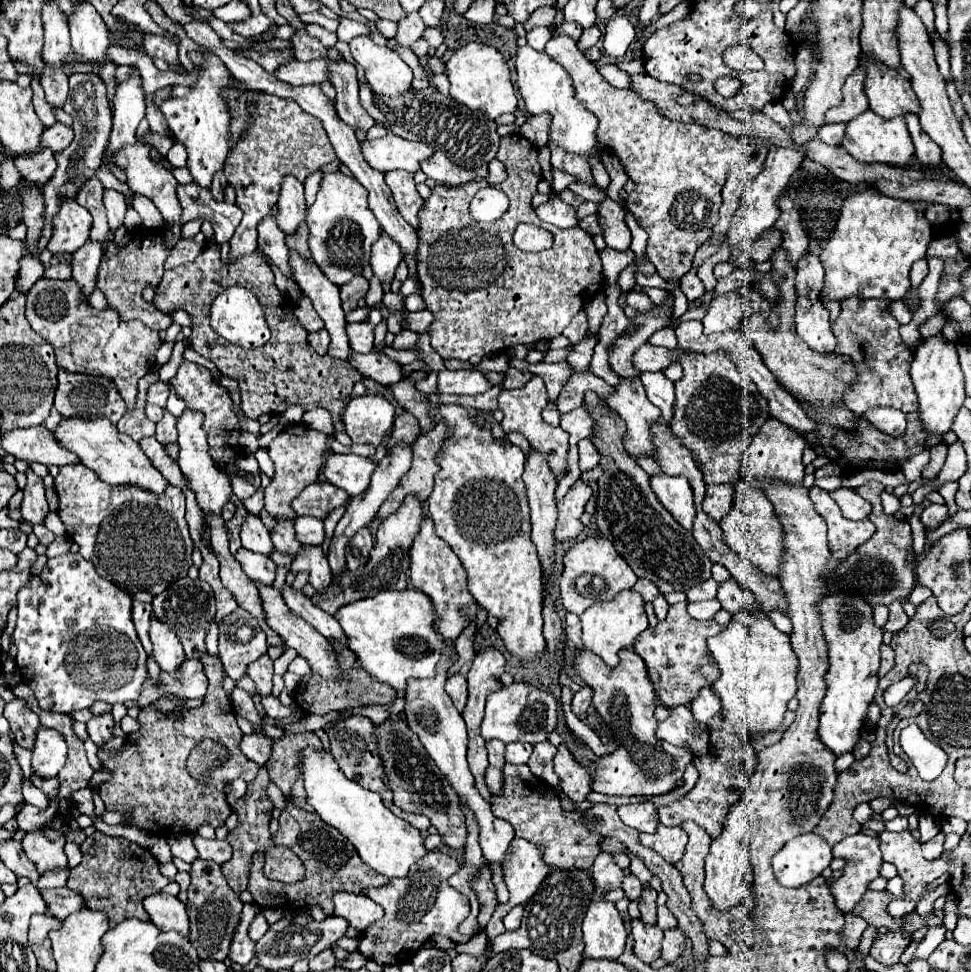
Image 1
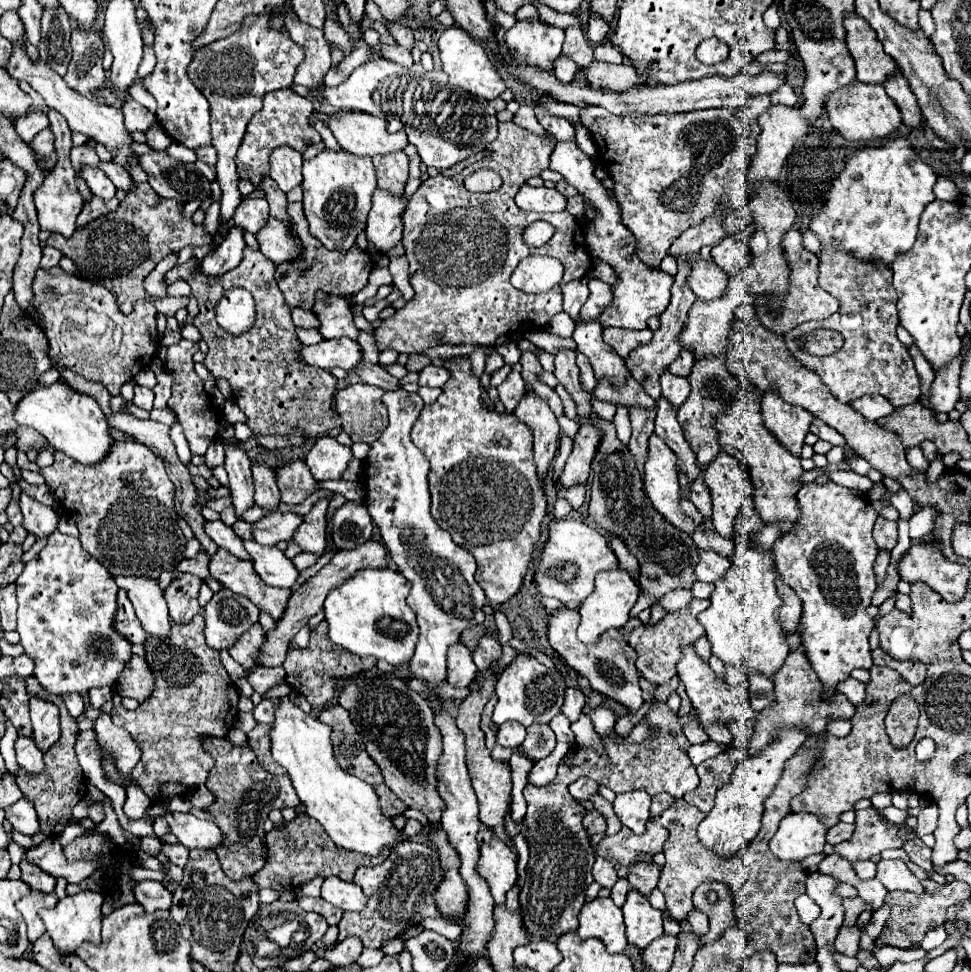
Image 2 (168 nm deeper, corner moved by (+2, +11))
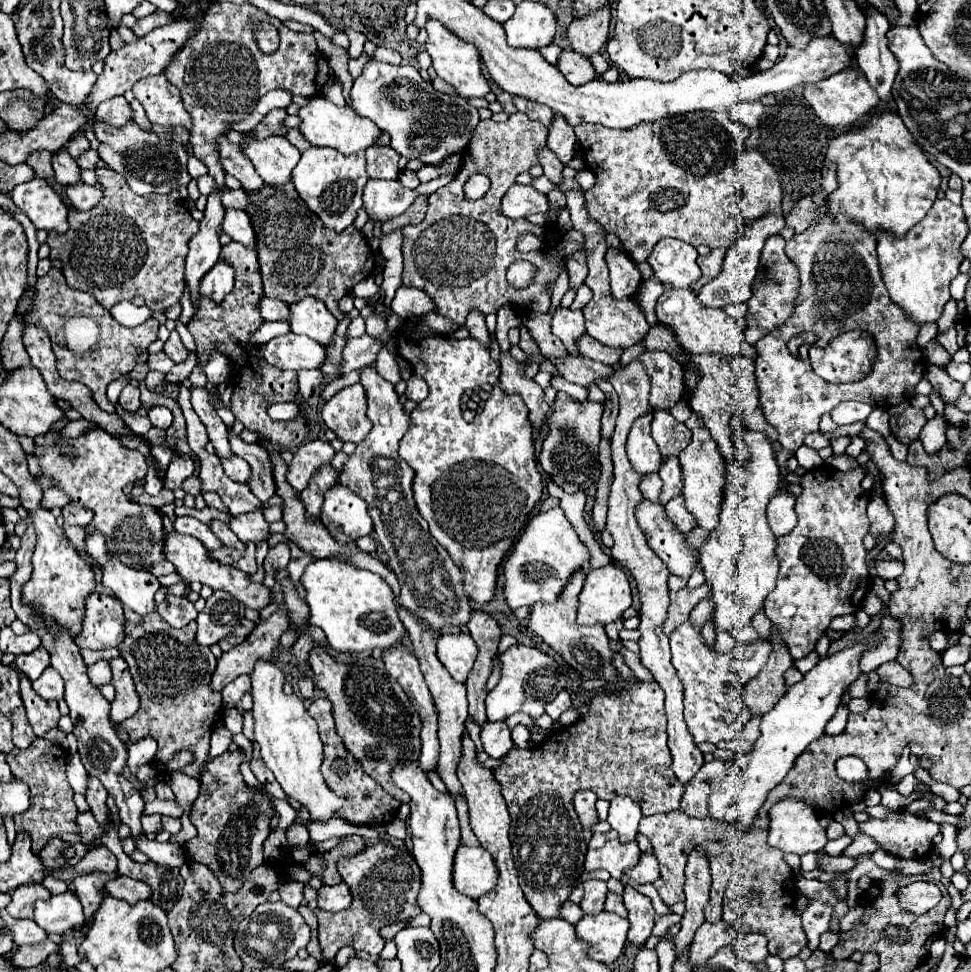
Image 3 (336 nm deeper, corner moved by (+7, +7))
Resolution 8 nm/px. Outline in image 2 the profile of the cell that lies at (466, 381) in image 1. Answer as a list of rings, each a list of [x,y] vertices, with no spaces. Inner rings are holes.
[[[426,366],[420,372],[420,386],[444,386],[450,380],[450,372],[444,366]]]

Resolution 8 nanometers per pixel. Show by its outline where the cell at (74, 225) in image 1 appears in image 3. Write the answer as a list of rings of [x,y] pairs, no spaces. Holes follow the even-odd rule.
[[[29,180],[13,188],[13,204],[27,214],[37,230],[67,232],[67,206],[45,180]]]

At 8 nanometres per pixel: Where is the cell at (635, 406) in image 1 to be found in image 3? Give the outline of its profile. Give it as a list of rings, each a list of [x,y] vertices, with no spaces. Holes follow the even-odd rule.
[[[555,308],[551,314],[551,332],[565,344],[569,354],[577,354],[575,340],[585,334],[583,312],[571,308]]]

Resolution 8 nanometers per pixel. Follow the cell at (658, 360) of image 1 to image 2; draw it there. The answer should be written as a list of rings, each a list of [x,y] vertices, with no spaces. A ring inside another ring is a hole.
[[[606,328],[604,340],[622,356],[630,356],[632,350],[636,350],[642,344],[648,344],[652,340],[652,330],[618,330],[618,328]]]

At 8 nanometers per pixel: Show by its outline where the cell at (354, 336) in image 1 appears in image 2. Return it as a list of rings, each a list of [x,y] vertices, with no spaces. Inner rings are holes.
[[[330,296],[326,300],[318,300],[316,308],[312,312],[322,322],[320,334],[324,338],[342,338],[342,336],[348,336],[352,340],[358,338],[360,330],[356,328],[352,308],[344,298]]]

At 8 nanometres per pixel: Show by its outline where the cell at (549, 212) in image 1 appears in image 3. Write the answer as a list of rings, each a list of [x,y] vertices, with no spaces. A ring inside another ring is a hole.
[[[513,184],[507,194],[501,198],[501,214],[507,218],[525,218],[537,212],[547,212],[547,196],[539,194],[537,190],[533,190],[533,186],[521,186],[521,184]]]

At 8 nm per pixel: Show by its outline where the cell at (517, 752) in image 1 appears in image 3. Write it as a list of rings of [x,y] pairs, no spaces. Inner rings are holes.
[[[487,720],[481,726],[481,742],[483,742],[483,750],[491,758],[503,758],[513,748],[511,730],[507,728],[505,722],[489,722]]]

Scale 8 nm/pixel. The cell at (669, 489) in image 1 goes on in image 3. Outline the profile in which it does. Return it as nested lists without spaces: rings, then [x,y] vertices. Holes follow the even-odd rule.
[[[653,412],[639,416],[633,422],[627,442],[625,442],[629,462],[639,474],[659,472],[661,468],[661,456],[659,456],[655,440],[651,438],[651,422],[653,422]]]

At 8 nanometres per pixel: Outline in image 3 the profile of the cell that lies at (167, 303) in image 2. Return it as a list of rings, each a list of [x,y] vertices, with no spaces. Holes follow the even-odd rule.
[[[35,152],[35,156],[27,158],[27,164],[33,168],[35,178],[45,178],[51,188],[59,192],[65,206],[71,206],[67,216],[69,230],[65,234],[49,232],[47,236],[47,244],[51,248],[49,258],[61,260],[63,274],[71,288],[91,292],[103,308],[111,308],[119,300],[143,296],[149,310],[165,312],[181,300],[185,290],[183,260],[187,256],[189,240],[199,232],[199,222],[191,218],[187,204],[177,190],[171,190],[169,194],[139,196],[131,192],[123,176],[109,168],[97,168],[95,176],[101,184],[103,198],[95,208],[79,212],[73,208],[63,186],[51,172],[51,152]],[[81,262],[103,264],[101,270],[105,272],[101,274],[105,276],[105,282],[99,284],[91,272],[81,272]]]

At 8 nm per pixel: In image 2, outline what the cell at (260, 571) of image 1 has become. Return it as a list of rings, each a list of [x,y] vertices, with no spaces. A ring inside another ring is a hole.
[[[220,520],[218,522],[208,522],[204,530],[216,542],[216,546],[226,548],[230,554],[234,554],[240,560],[250,560],[250,554],[244,550],[242,538],[230,526],[226,526],[224,522],[220,522]]]

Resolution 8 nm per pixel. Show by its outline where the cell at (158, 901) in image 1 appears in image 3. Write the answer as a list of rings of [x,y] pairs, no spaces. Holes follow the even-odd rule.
[[[117,876],[115,880],[109,880],[105,884],[105,890],[107,890],[109,896],[119,898],[119,900],[127,900],[129,904],[145,900],[151,894],[147,884],[143,884],[139,880],[129,880],[127,876]]]

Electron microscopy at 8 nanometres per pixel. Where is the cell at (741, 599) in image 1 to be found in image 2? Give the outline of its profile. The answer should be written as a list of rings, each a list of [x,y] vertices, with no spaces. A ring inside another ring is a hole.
[[[700,550],[700,562],[696,566],[696,578],[702,582],[716,582],[720,580],[730,568],[730,562],[714,552]]]

